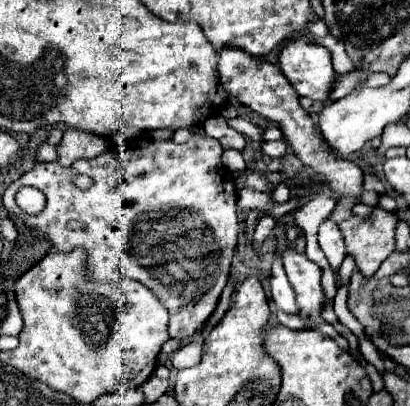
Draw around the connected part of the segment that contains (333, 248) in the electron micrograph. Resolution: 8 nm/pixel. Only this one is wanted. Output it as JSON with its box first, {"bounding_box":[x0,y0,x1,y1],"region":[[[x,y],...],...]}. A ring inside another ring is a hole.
{"bounding_box":[318,221,346,269],"region":[[[324,221],[320,225],[320,231],[318,231],[318,243],[330,263],[332,269],[338,269],[346,251],[344,251],[344,237],[340,235],[340,229],[336,223],[332,221]]]}

